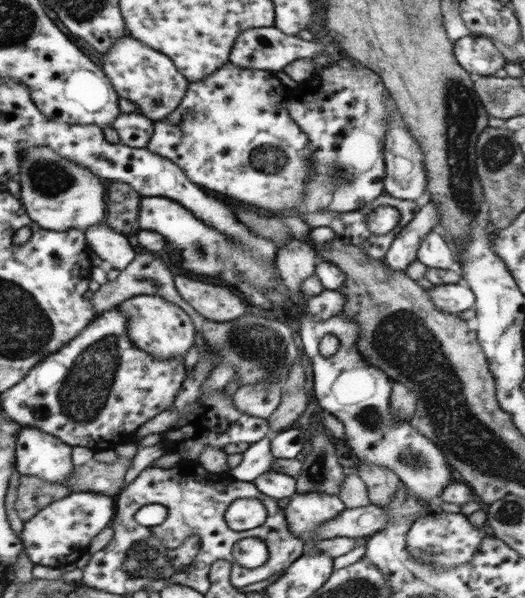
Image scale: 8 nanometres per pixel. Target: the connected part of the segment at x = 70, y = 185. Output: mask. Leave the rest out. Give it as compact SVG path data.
M40 145L40 147L26 147L24 149L24 161L20 168L19 179L20 195L19 199L23 201L24 208L28 212L28 216L37 226L52 231L68 231L81 230L87 231L93 225L103 224L106 221L106 185L108 183L99 174L93 173L88 166L79 165L73 159L61 157L55 149L51 149L48 145Z

